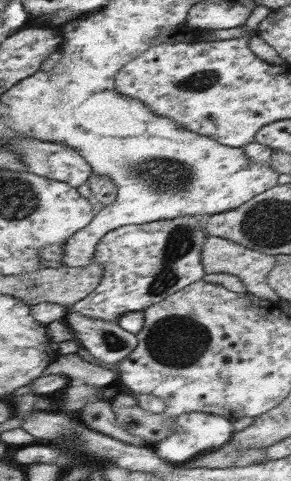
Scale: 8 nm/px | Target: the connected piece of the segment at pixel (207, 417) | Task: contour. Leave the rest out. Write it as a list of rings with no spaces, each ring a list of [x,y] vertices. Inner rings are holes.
[[[202,411],[180,414],[175,421],[175,429],[165,439],[152,444],[159,457],[173,464],[182,464],[186,461],[201,457],[204,453],[218,449],[230,441],[234,430],[233,420],[223,415],[206,414]]]

